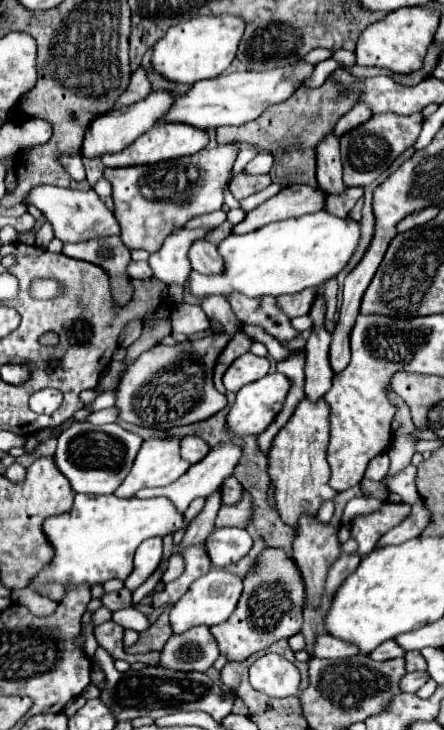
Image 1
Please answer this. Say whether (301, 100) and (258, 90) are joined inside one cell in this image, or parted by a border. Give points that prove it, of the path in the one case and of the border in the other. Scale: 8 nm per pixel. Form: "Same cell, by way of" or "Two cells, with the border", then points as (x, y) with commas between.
Two cells, with the border (217, 130), (217, 128), (223, 126), (238, 126), (255, 121), (268, 107), (282, 101), (287, 101), (298, 89), (306, 85)

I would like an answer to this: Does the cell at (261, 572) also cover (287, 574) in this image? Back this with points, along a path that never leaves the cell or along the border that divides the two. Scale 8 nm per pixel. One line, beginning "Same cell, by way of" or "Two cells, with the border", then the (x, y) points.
Same cell, by way of (274, 569)

